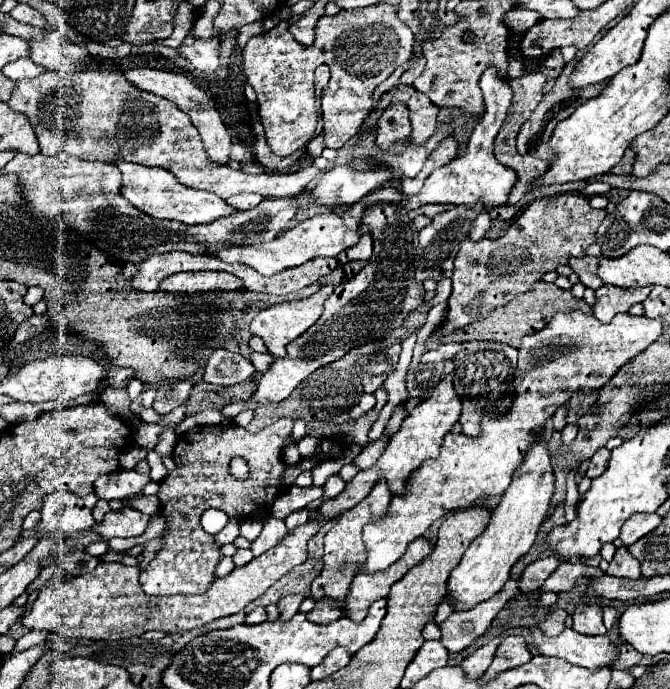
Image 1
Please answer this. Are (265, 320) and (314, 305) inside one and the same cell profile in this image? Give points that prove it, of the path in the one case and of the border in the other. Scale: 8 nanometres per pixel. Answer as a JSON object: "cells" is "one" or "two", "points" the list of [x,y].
{"cells":"one","points":[[290,312]]}

